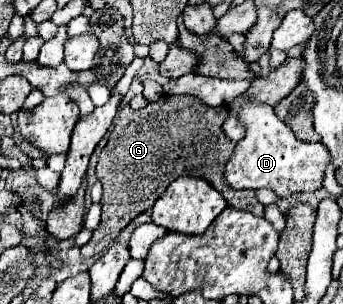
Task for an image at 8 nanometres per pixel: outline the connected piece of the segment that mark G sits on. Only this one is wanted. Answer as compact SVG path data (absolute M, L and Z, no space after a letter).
M164 94L158 102L152 102L142 110L124 106L114 120L108 142L102 148L96 166L96 176L104 186L104 196L100 200L102 220L94 230L92 240L80 248L82 256L92 258L102 254L106 246L118 238L120 230L138 214L152 208L170 182L180 176L198 176L222 192L228 206L252 212L254 216L264 216L264 206L256 200L254 192L230 188L220 172L220 160L228 160L236 148L236 144L228 140L222 130L226 118L226 106L212 108L204 102L198 102L194 96Z

